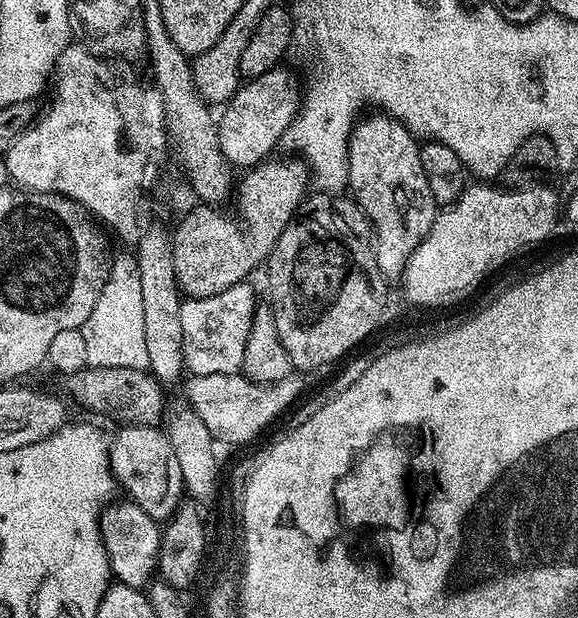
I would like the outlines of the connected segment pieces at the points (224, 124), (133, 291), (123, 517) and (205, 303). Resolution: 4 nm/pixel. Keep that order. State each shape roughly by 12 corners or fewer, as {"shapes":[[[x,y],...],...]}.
{"shapes":[[[284,66],[244,80],[219,113],[221,154],[267,160],[299,112]],[[135,259],[113,263],[82,329],[88,367],[148,368]],[[131,502],[101,511],[113,577],[143,589],[158,568],[162,528]],[[250,285],[181,299],[191,375],[239,373],[258,307]]]}

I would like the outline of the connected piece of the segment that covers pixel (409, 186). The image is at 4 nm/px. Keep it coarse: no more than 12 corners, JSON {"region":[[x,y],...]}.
{"region":[[365,115],[347,187],[372,225],[380,273],[403,277],[438,205],[417,137]]}

